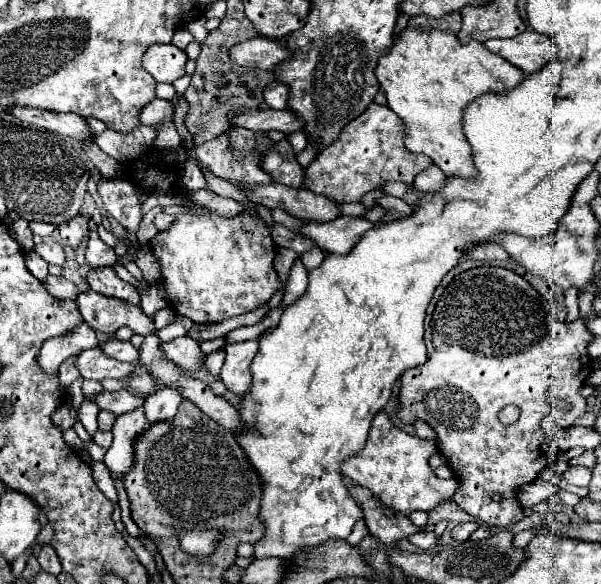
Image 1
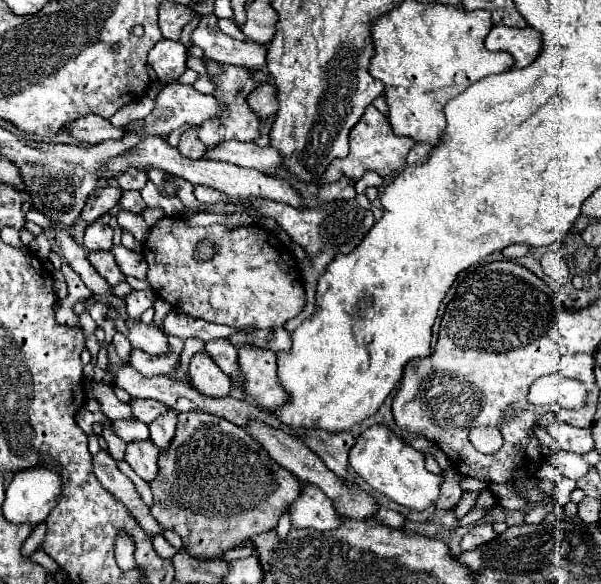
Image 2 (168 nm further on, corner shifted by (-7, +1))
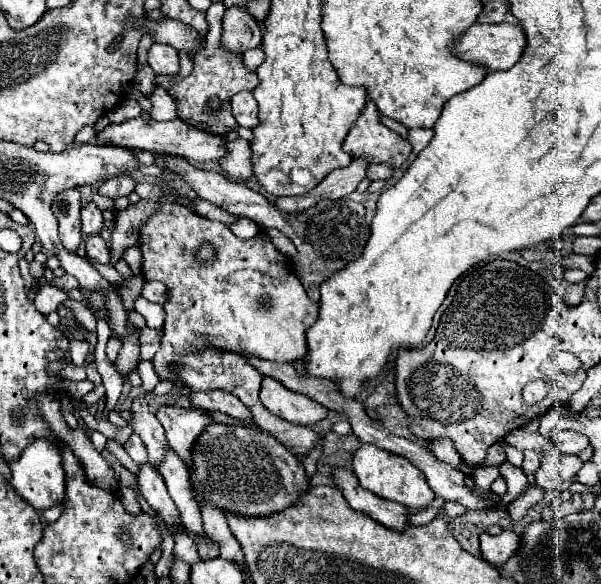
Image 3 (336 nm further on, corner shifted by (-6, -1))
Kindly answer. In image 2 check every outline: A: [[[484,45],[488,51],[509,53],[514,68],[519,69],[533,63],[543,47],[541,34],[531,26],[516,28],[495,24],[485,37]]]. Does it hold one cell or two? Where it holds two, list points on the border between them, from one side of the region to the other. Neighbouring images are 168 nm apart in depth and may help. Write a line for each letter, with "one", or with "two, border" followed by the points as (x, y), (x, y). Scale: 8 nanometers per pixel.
A: one

